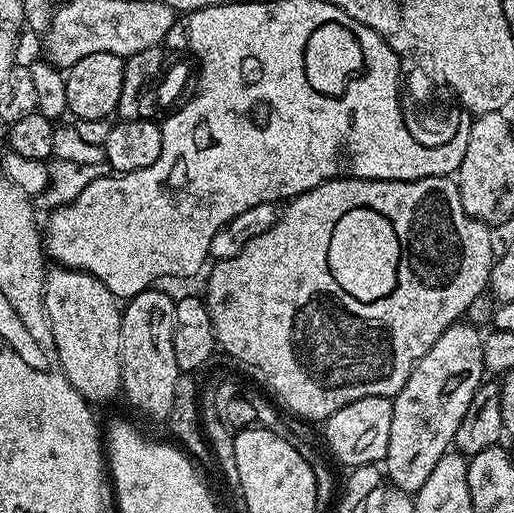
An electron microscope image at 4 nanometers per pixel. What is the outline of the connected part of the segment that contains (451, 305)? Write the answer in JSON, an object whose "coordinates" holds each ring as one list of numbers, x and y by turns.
{"coordinates":[[439,175,438,177,422,177,421,179,411,179,410,181,398,181,397,179,331,179,322,185,318,185,314,189,310,189,306,193,296,196,287,204,285,211,279,212,275,225,266,233,262,233,258,237,254,237,254,241,250,241,242,249,242,253,238,253,238,257,230,257,222,259,211,264,208,275,208,295,206,294,206,302,208,312,212,318,214,325,214,333,216,341,221,352,225,351,232,359,237,359,244,367,249,367,256,374,255,382,269,396,276,395,275,402,281,408,285,407,288,411,293,411,295,418,300,421,308,421,306,419,317,419,323,421,329,419,331,415,338,409,342,409,342,405,350,405,350,401,358,401,362,397,370,397,371,395,386,395,389,397,396,396,406,385,406,381,410,377,410,373,418,365,418,361,422,361,422,357,426,357,426,353,434,345,434,341,438,341,438,337,442,337,442,333,446,333,446,329,450,325,461,322,467,316,468,307,478,296,488,291,488,278,492,272,492,264,494,262,494,251,492,255,492,235,489,224,478,221,466,213,466,209,462,205,462,197,460,196,460,185,455,178]]}

